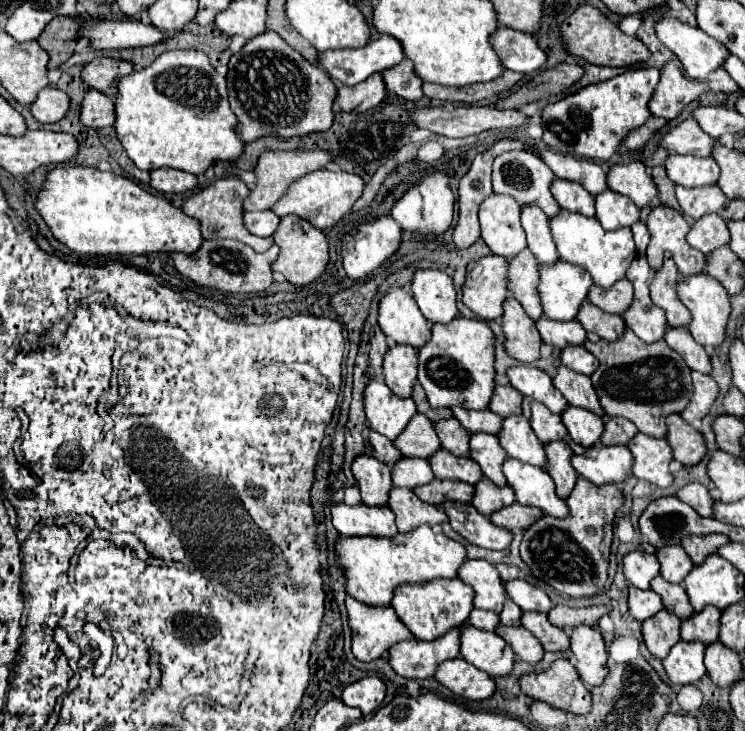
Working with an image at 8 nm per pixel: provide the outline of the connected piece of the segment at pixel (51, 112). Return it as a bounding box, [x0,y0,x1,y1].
[30,86,68,124]

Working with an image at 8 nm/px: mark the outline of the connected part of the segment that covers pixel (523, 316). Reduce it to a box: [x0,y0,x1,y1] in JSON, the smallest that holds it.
[502,296,540,364]

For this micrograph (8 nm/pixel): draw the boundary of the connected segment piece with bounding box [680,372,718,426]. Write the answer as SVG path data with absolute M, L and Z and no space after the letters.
M692 372L692 386L694 386L692 400L688 402L688 408L684 408L684 412L680 412L680 416L688 424L696 426L696 424L700 424L702 416L708 414L708 410L712 408L716 396L718 396L718 386L712 380L712 376L700 374L700 372Z

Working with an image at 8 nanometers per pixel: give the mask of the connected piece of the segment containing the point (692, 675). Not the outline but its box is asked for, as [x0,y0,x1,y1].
[662,640,706,684]

